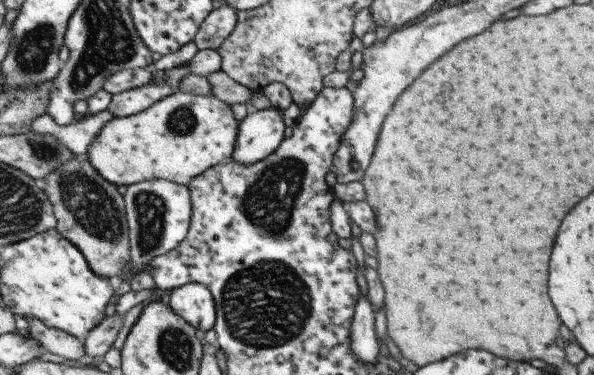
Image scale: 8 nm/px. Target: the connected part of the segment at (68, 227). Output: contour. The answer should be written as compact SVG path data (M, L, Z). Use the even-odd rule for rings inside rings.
M86 155L75 156L63 164L41 185L54 205L58 219L56 230L85 253L98 276L120 281L130 264L131 238L125 195L120 194L118 185L106 180Z

